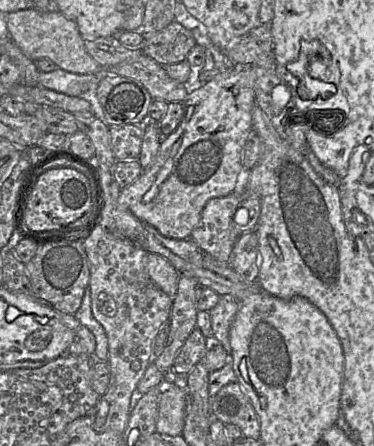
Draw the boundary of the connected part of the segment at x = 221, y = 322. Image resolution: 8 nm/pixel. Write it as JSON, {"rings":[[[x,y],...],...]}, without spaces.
{"rings":[[[221,296],[217,305],[209,311],[211,337],[219,341],[229,354],[231,354],[229,332],[239,308],[238,300],[230,296]]]}

